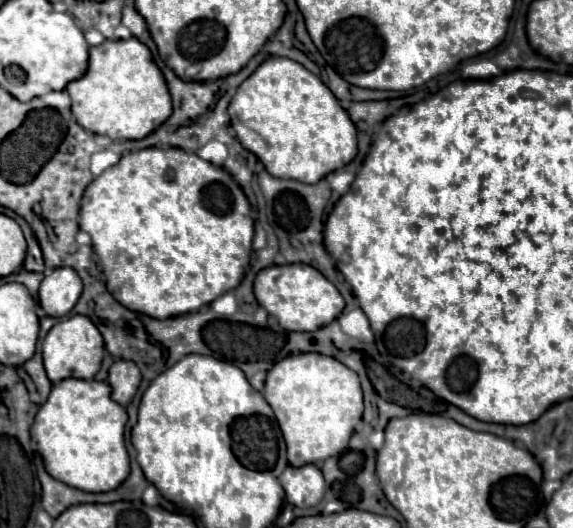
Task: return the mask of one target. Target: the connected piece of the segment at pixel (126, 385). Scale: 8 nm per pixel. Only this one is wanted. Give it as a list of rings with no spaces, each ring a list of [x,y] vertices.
[[[114,361],[114,365],[110,367],[110,377],[108,383],[112,385],[112,399],[120,405],[128,405],[134,397],[134,393],[138,391],[142,377],[140,377],[140,369],[136,367],[136,363],[132,361]]]

